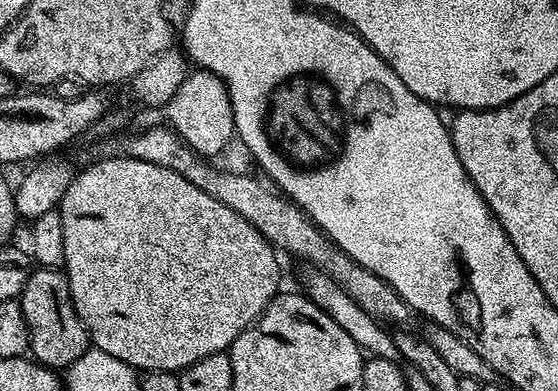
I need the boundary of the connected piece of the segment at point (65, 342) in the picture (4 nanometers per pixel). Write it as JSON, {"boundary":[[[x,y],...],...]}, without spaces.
{"boundary":[[[54,267],[32,270],[18,300],[21,313],[25,313],[25,325],[29,329],[30,354],[44,367],[66,369],[89,349],[87,330],[77,317],[67,277],[62,270]]]}

